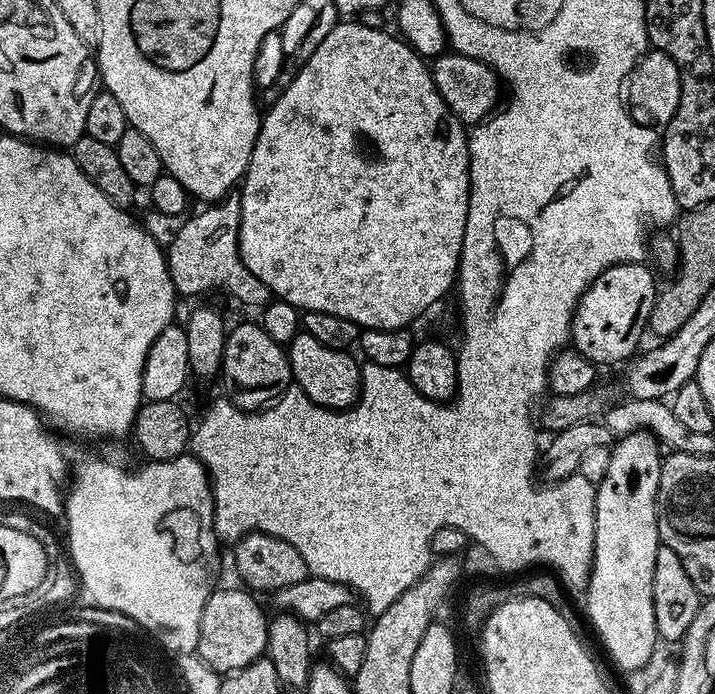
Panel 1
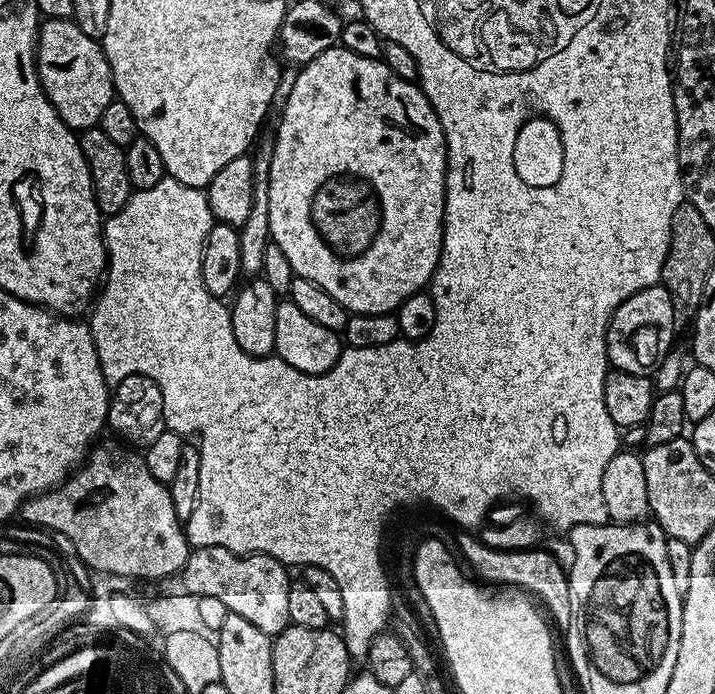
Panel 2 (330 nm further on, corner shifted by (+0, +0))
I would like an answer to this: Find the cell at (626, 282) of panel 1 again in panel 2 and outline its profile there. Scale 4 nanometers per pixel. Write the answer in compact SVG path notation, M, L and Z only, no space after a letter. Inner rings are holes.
M662 286L647 288L622 302L612 315L608 327L606 346L608 362L615 371L646 376L655 373L661 360L673 351L672 339L676 336L678 309L672 304L670 294Z

